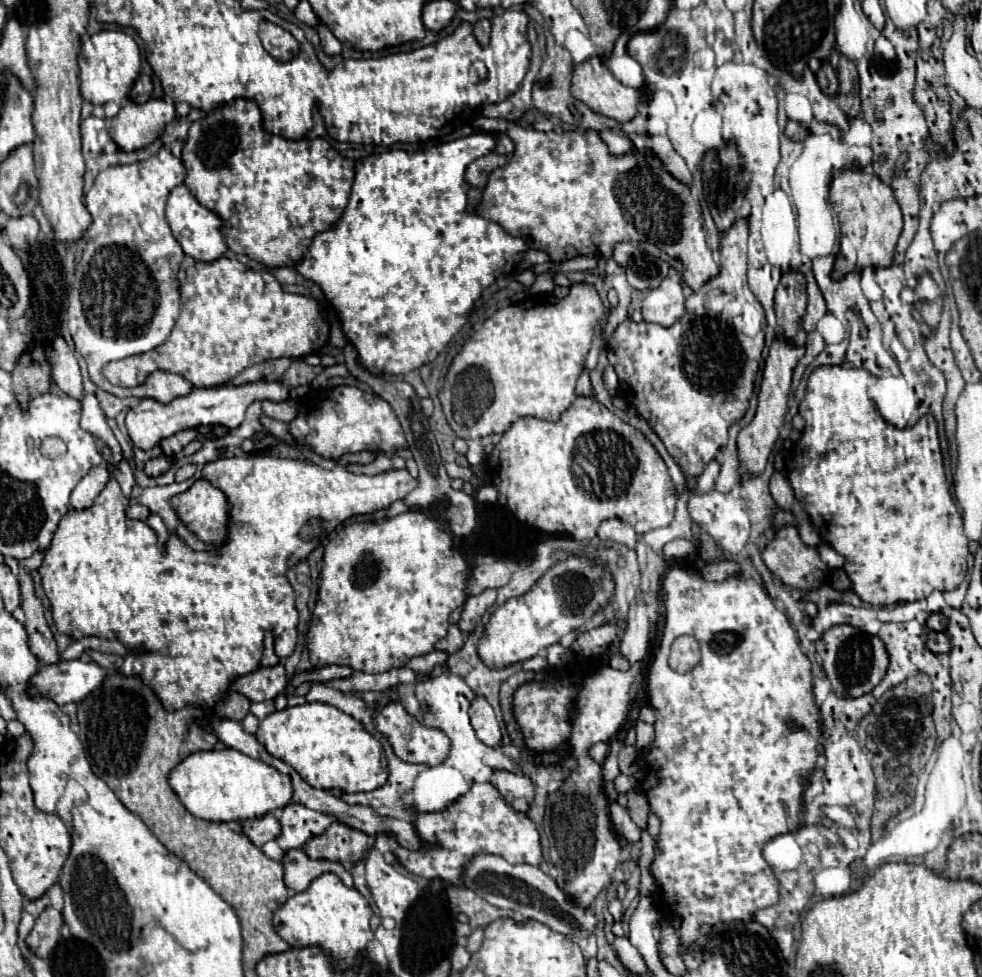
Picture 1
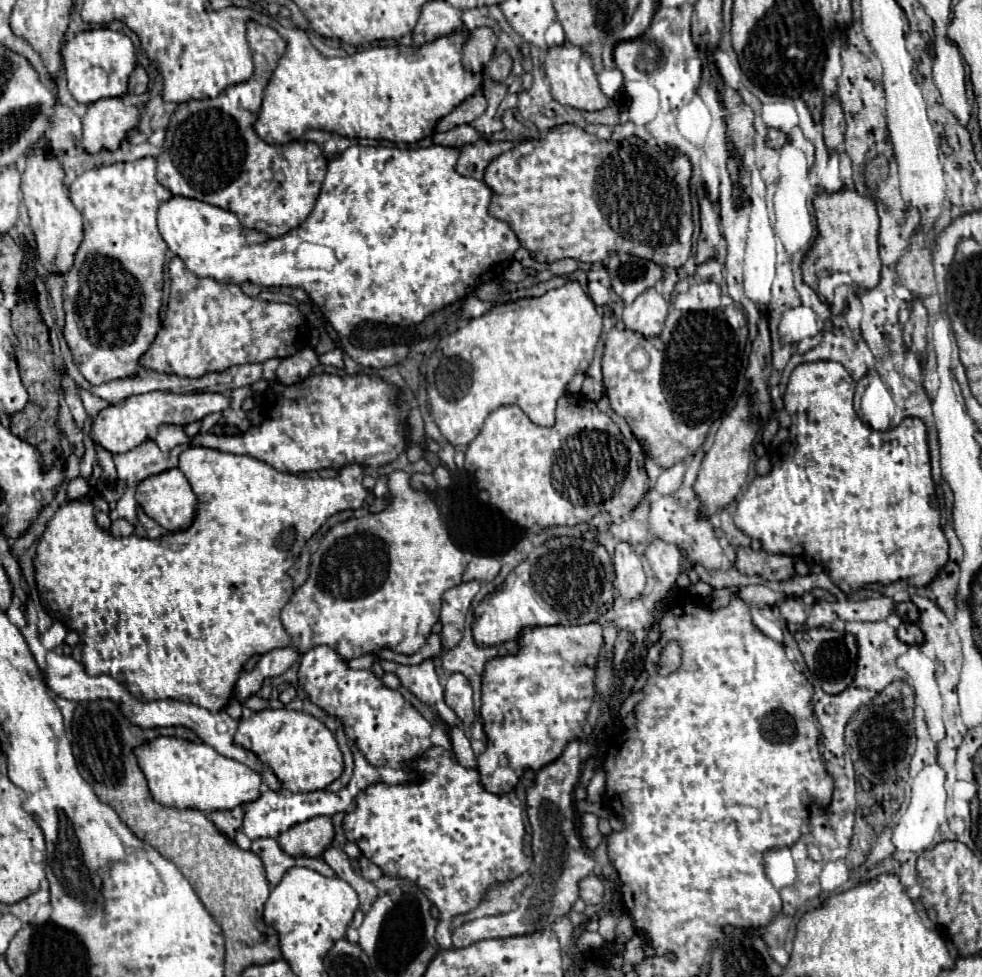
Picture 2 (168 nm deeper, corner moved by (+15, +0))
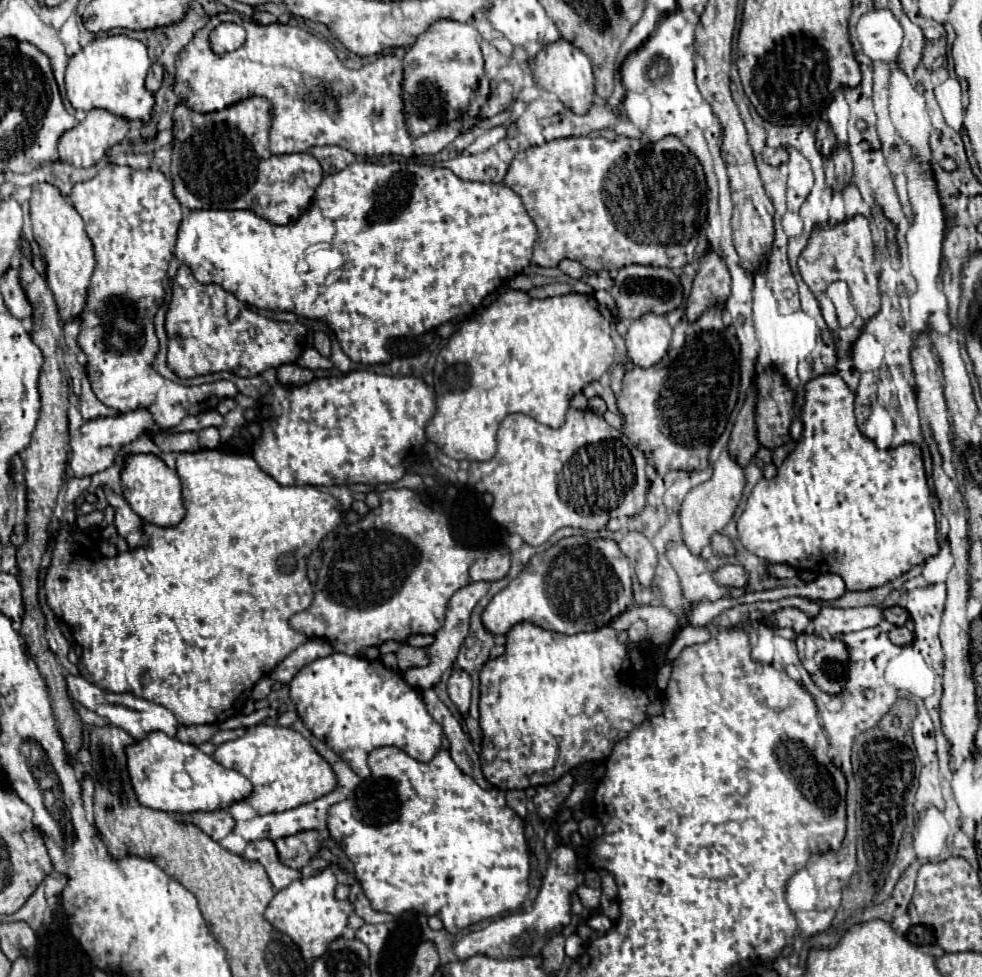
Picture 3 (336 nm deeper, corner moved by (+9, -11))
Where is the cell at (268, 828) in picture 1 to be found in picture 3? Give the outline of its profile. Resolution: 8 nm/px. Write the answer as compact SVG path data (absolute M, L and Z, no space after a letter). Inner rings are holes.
M216 810L216 812L194 812L194 814L182 816L182 820L198 826L202 832L206 832L214 840L226 838L234 830L234 824L236 824L234 818L228 812L224 812L224 810Z

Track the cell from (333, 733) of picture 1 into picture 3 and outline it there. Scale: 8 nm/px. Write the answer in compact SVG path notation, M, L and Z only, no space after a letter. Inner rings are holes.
M258 724L248 728L242 738L220 744L214 758L222 766L238 770L252 782L254 792L244 802L254 806L260 816L308 804L310 800L318 800L318 796L326 796L326 792L332 792L338 786L338 776L334 776L332 766L300 732L288 726Z

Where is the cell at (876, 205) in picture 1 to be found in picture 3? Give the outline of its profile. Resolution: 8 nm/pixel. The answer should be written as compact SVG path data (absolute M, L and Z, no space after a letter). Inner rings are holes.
M856 214L854 218L850 218L842 224L814 226L808 246L800 254L798 270L802 274L802 280L808 284L808 288L820 302L822 316L824 316L828 328L834 332L838 356L844 356L848 352L848 348L858 338L860 332L838 332L840 326L838 326L834 308L826 296L826 286L836 280L844 280L850 286L852 304L858 312L878 312L880 310L880 290L878 290L878 276L874 274L872 266L874 266L874 240L872 240L872 232L868 226L868 218L862 214Z

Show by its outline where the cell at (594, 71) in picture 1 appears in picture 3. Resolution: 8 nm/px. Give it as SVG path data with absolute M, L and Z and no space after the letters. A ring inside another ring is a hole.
M558 40L546 48L542 48L536 56L534 56L534 64L536 64L536 82L548 90L554 92L562 104L566 104L566 108L570 108L572 112L588 112L590 104L594 104L596 92L594 92L594 74L592 74L592 62L590 58L576 46L572 46L566 40Z

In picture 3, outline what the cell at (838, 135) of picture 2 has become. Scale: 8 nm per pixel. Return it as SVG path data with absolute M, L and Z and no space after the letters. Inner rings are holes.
M838 146L826 158L826 176L828 176L828 184L834 190L844 190L844 186L852 182L852 160L848 150Z

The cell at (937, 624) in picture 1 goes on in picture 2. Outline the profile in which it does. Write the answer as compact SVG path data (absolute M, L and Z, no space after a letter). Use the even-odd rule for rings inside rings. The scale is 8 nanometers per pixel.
M912 601L898 603L898 605L894 607L894 611L896 611L896 615L898 615L902 621L906 621L906 623L916 623L918 617L920 617L920 613L918 613L916 605L912 605Z

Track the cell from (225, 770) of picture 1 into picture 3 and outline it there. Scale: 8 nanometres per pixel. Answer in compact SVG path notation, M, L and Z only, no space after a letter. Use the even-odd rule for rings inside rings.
M152 732L134 746L128 746L126 756L138 800L154 810L174 814L216 812L252 796L252 784L240 772L224 768L196 746L184 744L162 732Z

